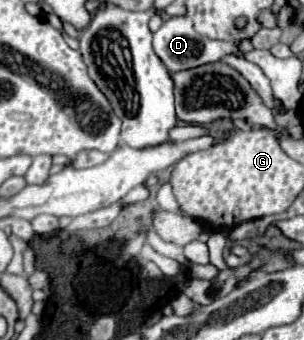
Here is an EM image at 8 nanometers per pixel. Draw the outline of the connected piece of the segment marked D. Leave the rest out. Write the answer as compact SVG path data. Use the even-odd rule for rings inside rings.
M169 17L159 27L159 31L153 33L153 49L171 73L183 71L183 69L193 69L193 67L199 67L205 63L215 63L215 61L221 61L227 53L235 53L235 47L229 41L211 41L211 39L199 35L193 29L193 23L189 17Z

